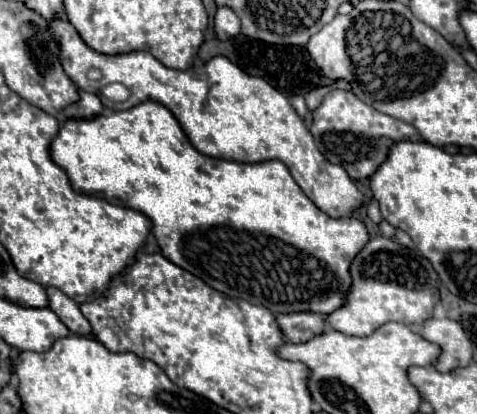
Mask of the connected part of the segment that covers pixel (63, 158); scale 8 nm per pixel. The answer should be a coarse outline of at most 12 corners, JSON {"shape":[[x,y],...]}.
{"shape":[[159,102],[65,118],[75,192],[273,314],[339,308],[367,242],[279,160],[199,154]]}

